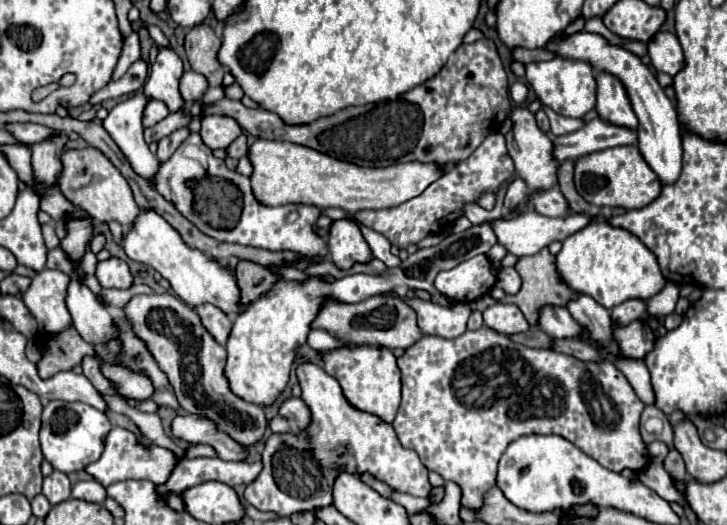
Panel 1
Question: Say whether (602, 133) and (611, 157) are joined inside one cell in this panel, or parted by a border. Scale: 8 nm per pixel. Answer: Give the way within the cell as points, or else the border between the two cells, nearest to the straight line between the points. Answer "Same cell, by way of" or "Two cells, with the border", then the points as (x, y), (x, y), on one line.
Two cells, with the border (575, 159), (578, 159), (580, 156), (585, 156), (586, 154), (591, 154), (592, 152), (598, 152), (598, 150), (614, 148), (614, 146), (637, 145)

